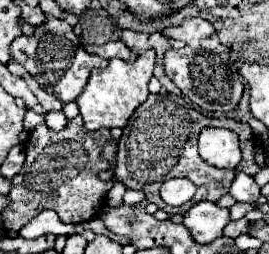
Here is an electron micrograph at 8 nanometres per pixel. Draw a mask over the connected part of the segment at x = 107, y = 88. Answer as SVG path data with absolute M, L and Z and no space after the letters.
M147 50L137 56L135 62L125 62L121 58L109 60L107 68L95 68L91 70L89 82L85 90L77 98L79 112L83 116L85 128L87 130L97 130L97 128L123 128L129 120L129 116L135 112L135 108L147 100L149 90L149 78L153 76L153 66L155 66L155 52Z

